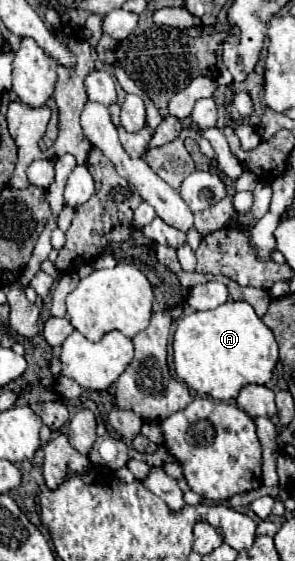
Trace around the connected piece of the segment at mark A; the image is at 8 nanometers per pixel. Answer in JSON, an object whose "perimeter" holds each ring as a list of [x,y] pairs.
{"perimeter":[[[228,299],[210,311],[194,311],[176,323],[174,333],[174,369],[176,375],[198,395],[228,401],[244,385],[264,385],[272,379],[278,363],[278,343],[272,331],[246,301]]]}

